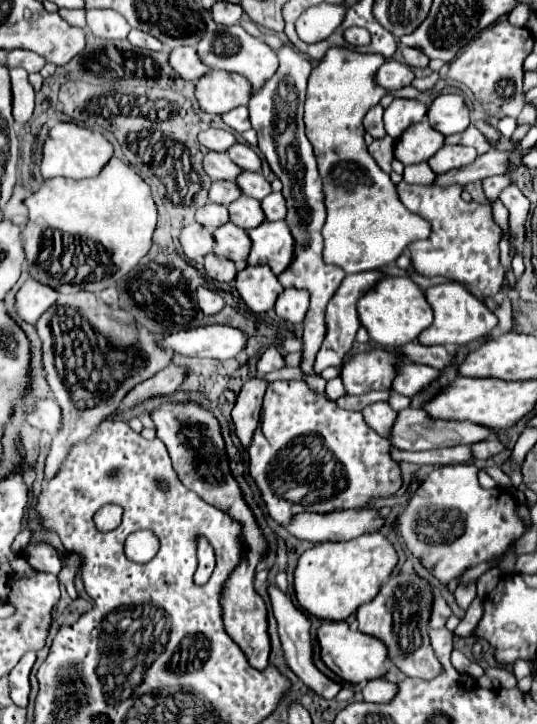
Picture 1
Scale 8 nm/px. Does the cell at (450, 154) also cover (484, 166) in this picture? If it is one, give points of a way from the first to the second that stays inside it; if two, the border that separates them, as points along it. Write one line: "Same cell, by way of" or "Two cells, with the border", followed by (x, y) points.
Two cells, with the border (436, 174), (443, 174), (449, 172), (451, 169), (458, 169), (473, 164), (473, 161), (477, 160), (478, 155)

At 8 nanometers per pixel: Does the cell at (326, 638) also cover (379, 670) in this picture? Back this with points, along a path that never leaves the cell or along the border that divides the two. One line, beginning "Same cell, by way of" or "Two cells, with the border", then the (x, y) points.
Same cell, by way of (352, 658)

